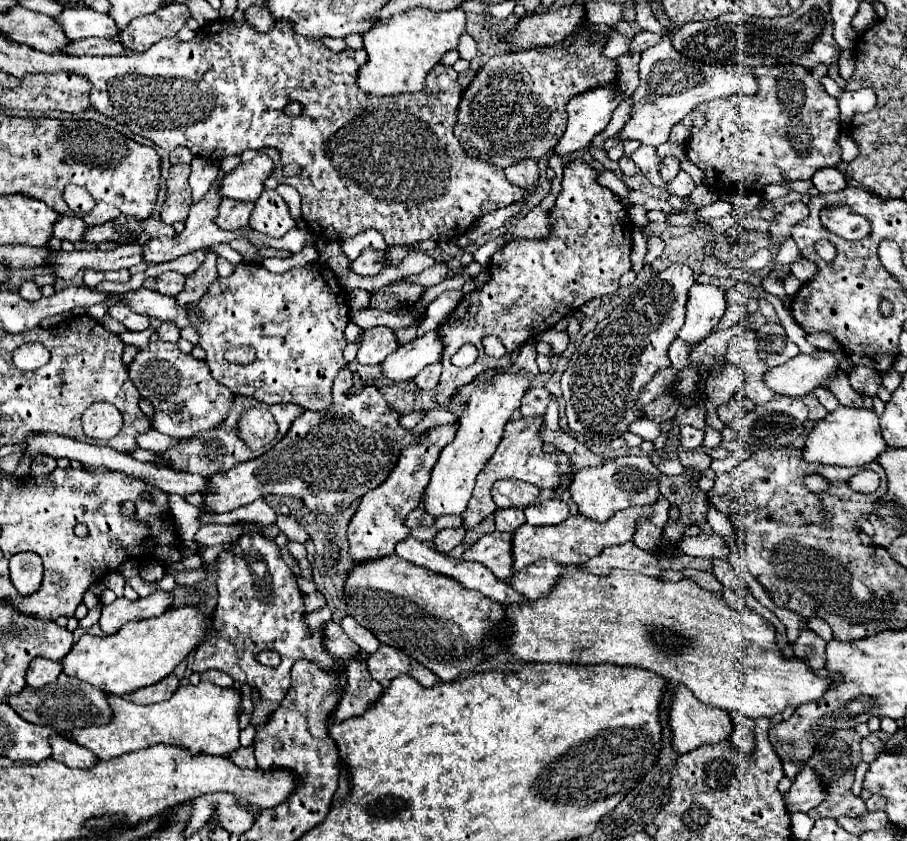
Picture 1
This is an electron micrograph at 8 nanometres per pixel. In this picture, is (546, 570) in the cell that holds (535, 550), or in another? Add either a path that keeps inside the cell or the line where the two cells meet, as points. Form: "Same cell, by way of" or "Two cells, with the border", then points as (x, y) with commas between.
Two cells, with the border (515, 572), (518, 572), (518, 570), (521, 570), (522, 568), (527, 568), (530, 564), (545, 559), (553, 560), (554, 562), (557, 562), (561, 565)

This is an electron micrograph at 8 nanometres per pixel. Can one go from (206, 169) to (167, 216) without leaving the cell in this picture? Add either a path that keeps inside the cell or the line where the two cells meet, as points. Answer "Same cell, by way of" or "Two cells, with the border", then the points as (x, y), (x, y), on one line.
Two cells, with the border (191, 163), (189, 185), (191, 188), (191, 197), (193, 204)

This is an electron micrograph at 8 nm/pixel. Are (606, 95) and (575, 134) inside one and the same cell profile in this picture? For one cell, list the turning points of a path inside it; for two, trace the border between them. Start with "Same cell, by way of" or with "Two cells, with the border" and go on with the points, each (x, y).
Same cell, by way of (576, 126)

